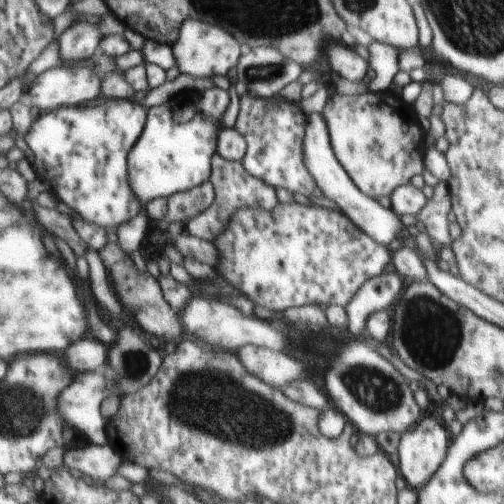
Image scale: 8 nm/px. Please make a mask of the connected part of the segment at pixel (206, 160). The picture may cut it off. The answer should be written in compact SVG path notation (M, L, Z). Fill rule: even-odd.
M213 87L200 91L181 92L177 96L163 102L158 106L152 106L146 113L146 124L141 136L134 143L133 149L127 158L127 182L131 186L133 196L147 204L154 198L167 198L173 193L189 190L193 186L199 186L209 181L211 173L211 156L216 154L219 120L223 118L223 112L227 110L229 95L225 90Z

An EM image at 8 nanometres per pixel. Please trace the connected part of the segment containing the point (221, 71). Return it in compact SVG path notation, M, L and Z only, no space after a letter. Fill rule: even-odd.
M187 19L179 28L178 40L170 46L178 74L186 74L193 78L213 78L213 76L225 76L227 70L237 64L242 47L237 40L225 32L223 28L215 24L207 24L201 20Z

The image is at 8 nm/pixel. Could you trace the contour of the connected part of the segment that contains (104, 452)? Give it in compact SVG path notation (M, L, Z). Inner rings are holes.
M85 443L76 449L66 449L63 466L77 470L93 482L103 482L118 472L122 455L109 444L103 446Z

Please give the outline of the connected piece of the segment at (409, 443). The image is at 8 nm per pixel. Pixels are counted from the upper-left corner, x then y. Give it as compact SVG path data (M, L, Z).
M423 417L411 431L400 434L397 445L399 474L403 475L404 486L418 490L433 476L446 460L447 434L432 417Z

